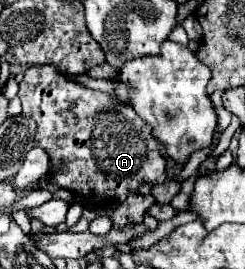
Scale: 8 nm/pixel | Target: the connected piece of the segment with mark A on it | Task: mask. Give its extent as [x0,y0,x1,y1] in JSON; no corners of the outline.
[19,65,167,207]

